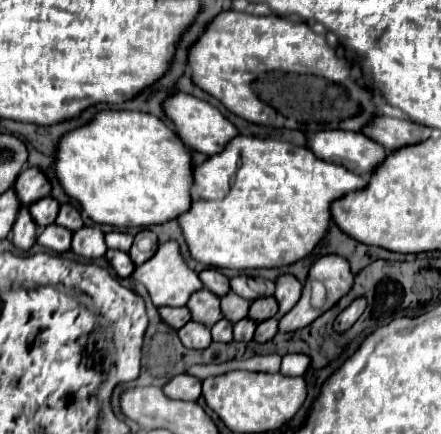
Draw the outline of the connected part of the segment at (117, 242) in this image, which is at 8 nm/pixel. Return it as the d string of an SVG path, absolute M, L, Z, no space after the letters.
M112 231L106 235L106 245L108 249L120 249L120 251L128 251L132 245L134 237L130 233L122 233L122 231Z

